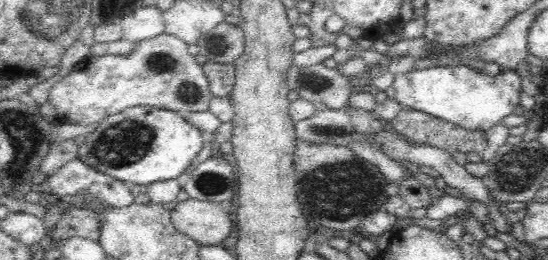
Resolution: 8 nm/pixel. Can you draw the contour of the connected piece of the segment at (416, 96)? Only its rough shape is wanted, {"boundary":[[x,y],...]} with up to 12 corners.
{"boundary":[[464,64],[396,75],[395,101],[470,131],[514,114],[521,76]]}

